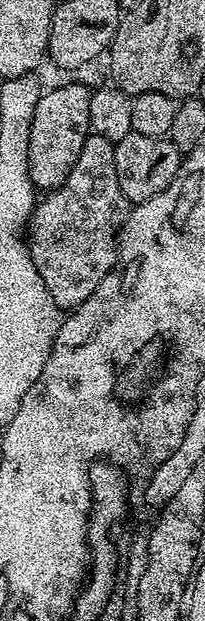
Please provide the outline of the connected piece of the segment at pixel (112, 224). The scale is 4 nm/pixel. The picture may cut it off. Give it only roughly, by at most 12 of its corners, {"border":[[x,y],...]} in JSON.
{"border":[[87,134],[28,220],[32,265],[60,309],[118,258],[131,203],[114,144]]}

